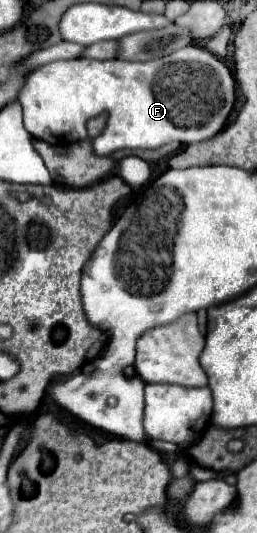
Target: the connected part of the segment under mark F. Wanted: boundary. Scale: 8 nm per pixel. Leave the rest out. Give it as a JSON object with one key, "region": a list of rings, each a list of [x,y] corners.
{"region":[[[187,46],[173,54],[167,54],[149,62],[127,60],[55,60],[33,70],[21,90],[19,102],[23,106],[23,124],[27,132],[47,144],[67,146],[71,142],[87,138],[87,120],[99,114],[107,114],[103,132],[93,140],[97,156],[109,156],[117,150],[135,148],[159,148],[171,142],[195,144],[213,138],[221,132],[235,106],[237,84],[231,70],[205,46]]]}

